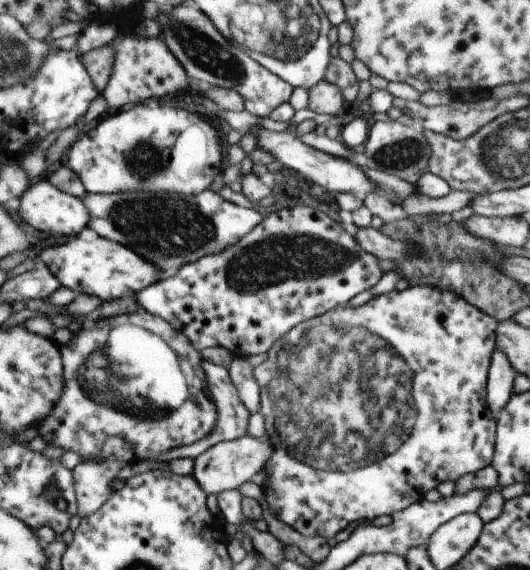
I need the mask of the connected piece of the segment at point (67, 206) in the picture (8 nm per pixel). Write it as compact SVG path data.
M47 177L35 181L19 200L20 207L16 214L17 218L38 229L38 231L59 233L71 239L75 235L77 236L80 231L84 231L92 219L83 199L75 195L68 195L68 192L60 191L60 188L54 187Z

